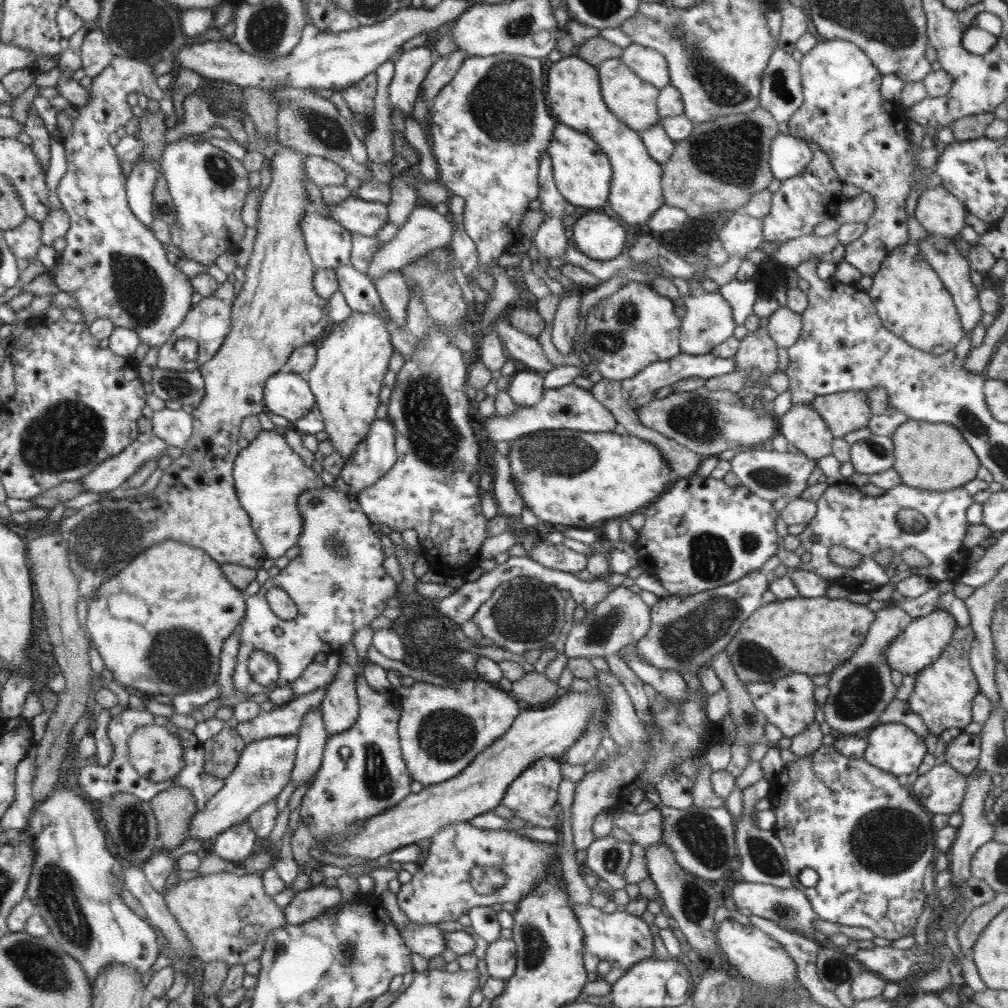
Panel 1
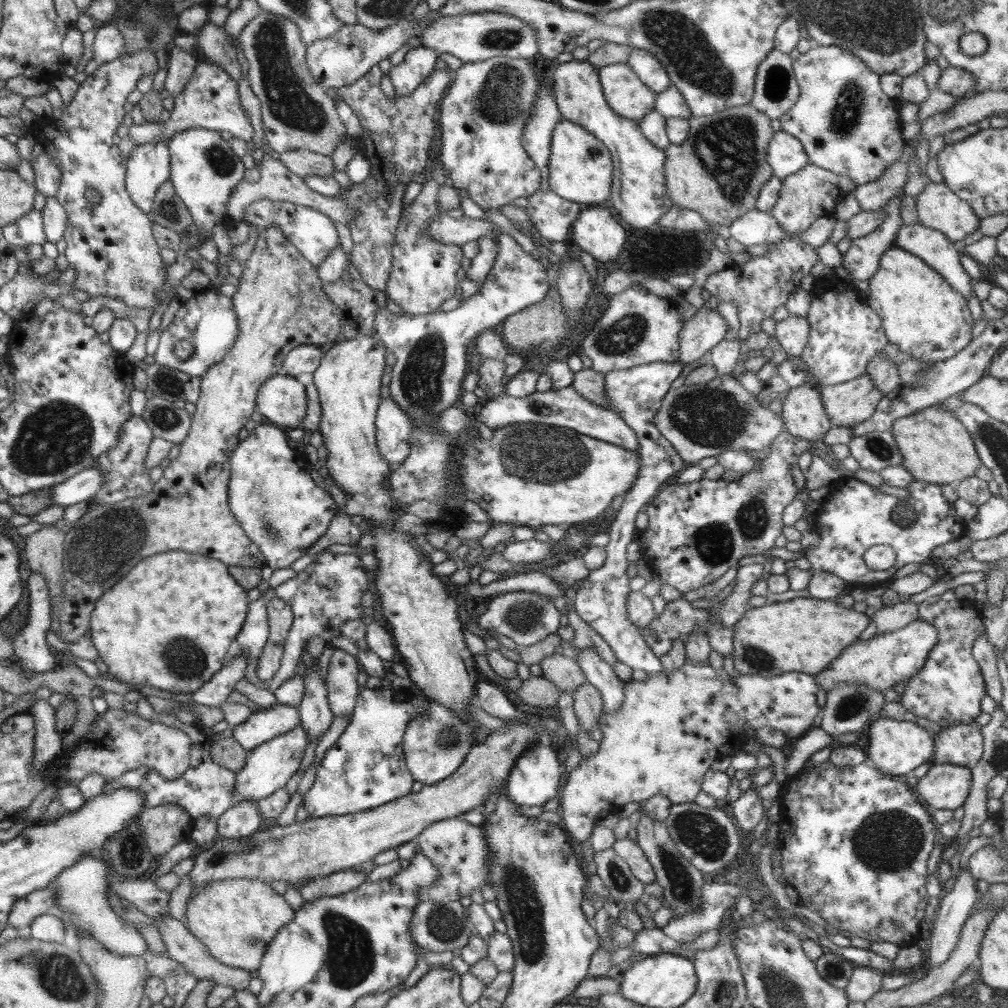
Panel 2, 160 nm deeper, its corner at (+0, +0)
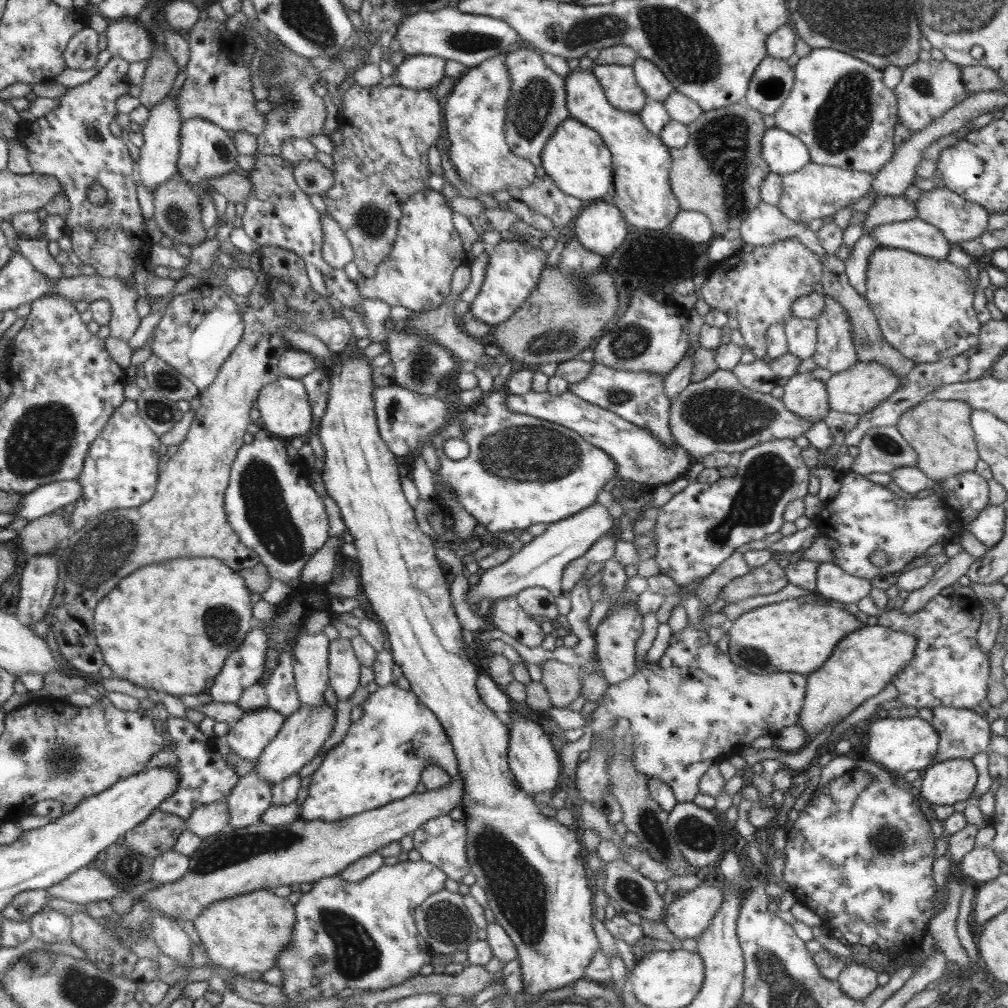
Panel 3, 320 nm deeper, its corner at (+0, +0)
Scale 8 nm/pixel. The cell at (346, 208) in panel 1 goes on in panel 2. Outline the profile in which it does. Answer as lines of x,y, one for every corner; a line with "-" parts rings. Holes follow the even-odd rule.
264,156
260,164
261,177
257,182
249,182
242,179
230,193
230,200
227,204
227,214
231,222
242,220
246,207
260,199
271,201
293,202
300,206
307,206
311,209
320,211
322,214
331,218
334,222
341,222
349,228
349,224
355,217
355,210
346,204
339,196
330,197
315,190
312,190
305,182
303,177
294,174
282,161
273,157

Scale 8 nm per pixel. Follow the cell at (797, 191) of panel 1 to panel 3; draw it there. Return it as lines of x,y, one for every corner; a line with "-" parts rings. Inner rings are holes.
810,161
804,168
782,176
781,181
783,187
777,209
790,220
806,226
807,222
824,218
824,216
832,216
841,208
848,207
849,204
868,194
873,175
819,165

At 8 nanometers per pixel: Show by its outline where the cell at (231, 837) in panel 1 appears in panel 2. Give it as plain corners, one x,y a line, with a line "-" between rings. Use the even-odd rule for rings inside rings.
238,801
217,819
217,834
225,839
248,837
263,828
263,818
252,801

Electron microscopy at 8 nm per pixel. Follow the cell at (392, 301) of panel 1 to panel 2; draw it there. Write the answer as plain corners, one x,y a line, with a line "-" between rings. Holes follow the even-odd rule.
377,65
354,84
337,90
339,99
352,108
361,122
364,134
358,142
372,165
370,176
364,182
341,189
337,196
355,210
355,217
349,224
353,240
350,263
366,285
385,294
393,259
392,245
404,211
403,196
412,176
424,173
429,165
428,149
438,129
438,106
454,72
450,68
434,70
411,95
396,95
393,100
386,98
380,89
382,76

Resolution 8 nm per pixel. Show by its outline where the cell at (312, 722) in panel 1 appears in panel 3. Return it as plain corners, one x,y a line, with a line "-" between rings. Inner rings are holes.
323,632
301,633
293,650
293,675
299,699
311,708
319,707
326,703
324,691
329,684
328,637

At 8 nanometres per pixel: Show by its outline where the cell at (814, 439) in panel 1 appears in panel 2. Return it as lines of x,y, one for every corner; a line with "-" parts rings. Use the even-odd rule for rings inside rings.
809,383
786,392
781,415
786,431
814,445
823,442
824,435
832,426
819,391

